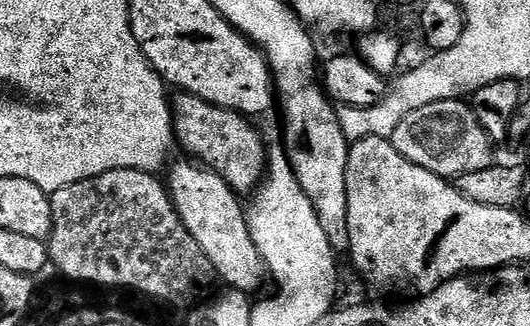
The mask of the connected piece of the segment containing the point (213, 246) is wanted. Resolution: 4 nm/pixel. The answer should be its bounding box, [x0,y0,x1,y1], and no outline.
[166,159,266,294]

